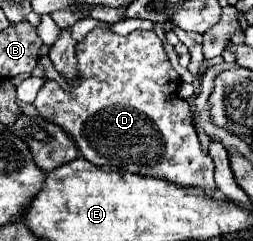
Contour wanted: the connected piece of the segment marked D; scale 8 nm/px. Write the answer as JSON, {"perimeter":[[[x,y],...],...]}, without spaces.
{"perimeter":[[[96,27],[76,43],[76,59],[78,59],[78,79],[68,81],[68,89],[58,85],[58,81],[48,79],[38,97],[34,99],[34,107],[38,115],[54,121],[64,131],[72,135],[84,159],[94,165],[110,165],[124,171],[132,171],[138,175],[148,175],[156,179],[170,179],[180,187],[200,187],[204,195],[218,197],[218,187],[214,183],[214,161],[202,149],[198,133],[192,123],[190,105],[176,97],[180,89],[180,75],[170,65],[170,59],[164,51],[164,43],[154,31],[132,31],[130,35],[116,35],[110,29]]]}

